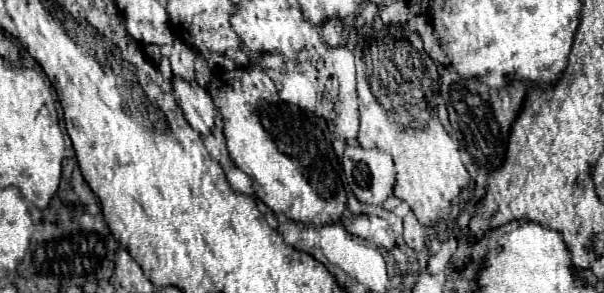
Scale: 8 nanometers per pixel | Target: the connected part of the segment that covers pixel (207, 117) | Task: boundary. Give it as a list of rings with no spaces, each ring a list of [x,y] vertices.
[[[173,76],[171,86],[177,102],[183,108],[185,120],[191,124],[193,130],[207,134],[213,128],[213,118],[215,118],[215,106],[209,94],[197,82],[187,82],[177,76]]]

